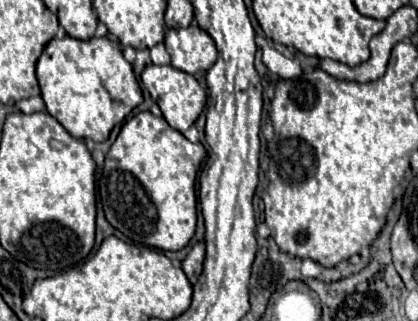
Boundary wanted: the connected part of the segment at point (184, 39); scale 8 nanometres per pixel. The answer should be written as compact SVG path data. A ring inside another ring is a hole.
M196 22L188 28L168 30L164 44L172 58L172 66L188 74L208 70L218 58L214 40Z

